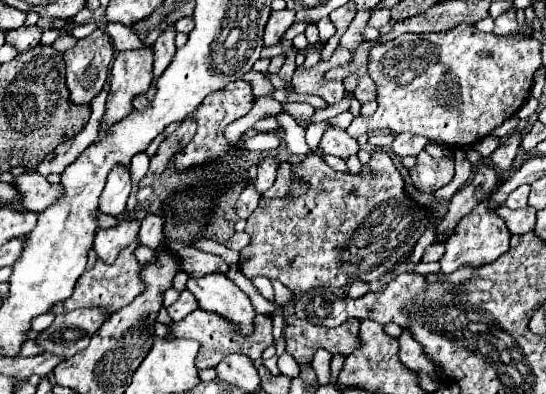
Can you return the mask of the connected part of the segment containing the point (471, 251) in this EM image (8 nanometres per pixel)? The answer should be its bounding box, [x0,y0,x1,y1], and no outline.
[440,194,510,274]

